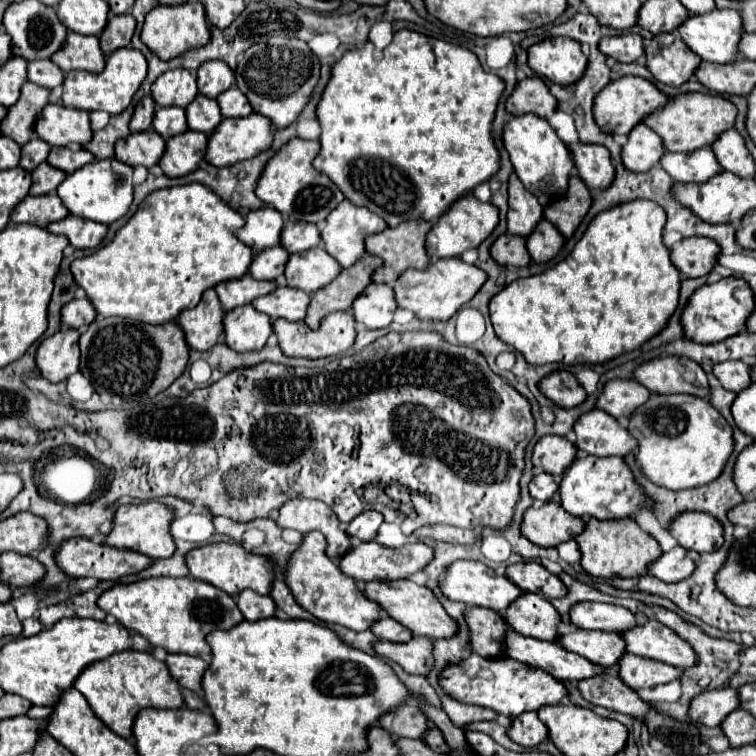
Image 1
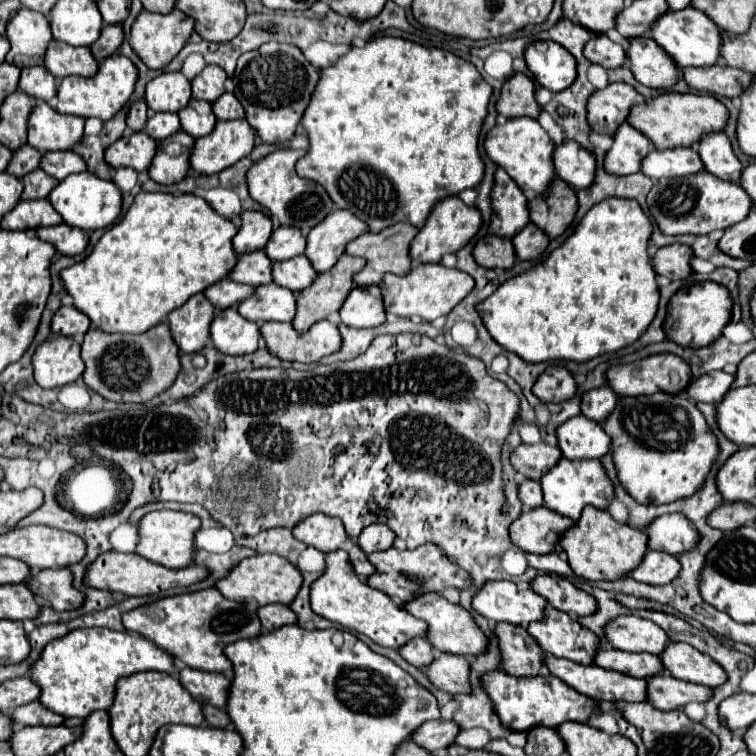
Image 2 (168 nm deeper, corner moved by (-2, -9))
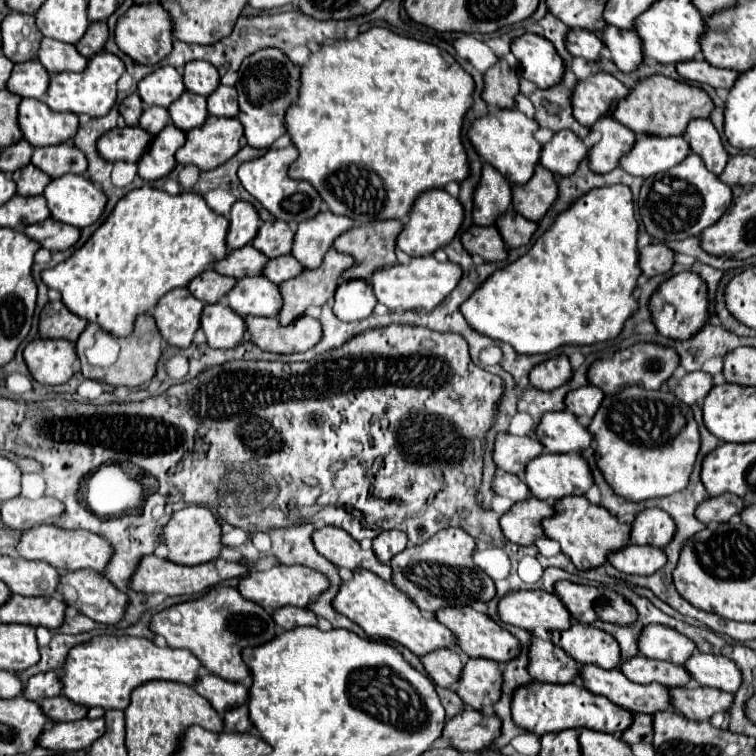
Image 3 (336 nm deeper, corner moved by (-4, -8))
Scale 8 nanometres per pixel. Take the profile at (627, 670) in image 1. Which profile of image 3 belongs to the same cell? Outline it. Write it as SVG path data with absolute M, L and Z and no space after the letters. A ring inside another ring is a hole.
M680 686L668 690L672 706L688 720L708 720L714 712L726 712L734 698L734 694L702 686Z

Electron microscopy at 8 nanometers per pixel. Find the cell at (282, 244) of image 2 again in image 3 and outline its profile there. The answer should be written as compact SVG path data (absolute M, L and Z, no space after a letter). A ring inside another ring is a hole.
M282 220L264 222L258 230L258 238L254 238L252 246L258 248L268 258L278 258L290 254L294 244L294 232Z

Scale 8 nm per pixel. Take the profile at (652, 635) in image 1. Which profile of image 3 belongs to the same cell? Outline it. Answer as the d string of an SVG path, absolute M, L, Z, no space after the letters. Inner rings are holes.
M696 652L686 660L684 668L700 686L718 688L732 694L738 690L742 682L742 674L738 666L726 656Z

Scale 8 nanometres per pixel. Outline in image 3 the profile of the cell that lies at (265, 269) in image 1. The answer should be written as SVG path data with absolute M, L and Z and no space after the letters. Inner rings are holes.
M244 246L240 250L232 250L224 260L214 264L214 270L224 276L232 278L246 278L246 276L260 276L268 258L260 252L254 250L254 246Z

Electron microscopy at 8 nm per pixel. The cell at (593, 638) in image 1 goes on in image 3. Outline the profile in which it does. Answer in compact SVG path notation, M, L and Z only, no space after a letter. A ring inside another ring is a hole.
M642 654L622 662L620 672L638 684L658 682L662 686L674 688L674 686L686 686L690 682L690 676L682 666L672 662L662 662L662 660L650 660Z

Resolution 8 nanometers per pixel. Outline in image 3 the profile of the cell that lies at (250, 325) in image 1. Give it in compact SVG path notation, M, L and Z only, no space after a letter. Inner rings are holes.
M226 302L208 304L202 310L200 328L208 338L210 348L236 348L246 332L246 322Z

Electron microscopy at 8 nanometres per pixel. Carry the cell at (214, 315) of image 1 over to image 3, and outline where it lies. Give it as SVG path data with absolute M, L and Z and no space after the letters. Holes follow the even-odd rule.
M178 288L166 294L154 308L154 318L162 338L178 348L188 348L196 330L200 328L200 314L204 302L194 298L188 288Z

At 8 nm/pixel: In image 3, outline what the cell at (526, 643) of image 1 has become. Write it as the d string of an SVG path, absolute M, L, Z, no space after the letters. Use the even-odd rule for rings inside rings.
M588 664L580 668L580 678L586 690L606 696L616 706L630 712L654 714L658 710L670 708L670 694L662 684L636 684L628 680L618 668L604 670L600 666Z

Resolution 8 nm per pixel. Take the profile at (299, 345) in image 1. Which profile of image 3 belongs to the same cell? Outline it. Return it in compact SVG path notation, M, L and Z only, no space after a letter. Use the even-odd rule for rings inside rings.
M302 316L290 326L282 326L278 318L246 318L252 342L274 354L294 354L314 348L322 340L322 326L312 316Z

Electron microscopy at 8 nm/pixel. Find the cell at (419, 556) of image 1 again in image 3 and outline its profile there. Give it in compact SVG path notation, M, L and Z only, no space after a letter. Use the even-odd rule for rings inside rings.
M454 526L444 528L428 542L410 546L390 560L392 584L426 614L434 614L442 606L466 606L472 600L488 602L496 590L492 578L472 564L474 546L474 538L466 530Z

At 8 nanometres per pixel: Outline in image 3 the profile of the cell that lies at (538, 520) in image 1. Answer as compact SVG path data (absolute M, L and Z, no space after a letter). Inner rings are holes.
M530 496L528 500L514 504L500 518L500 526L510 542L520 546L530 546L544 536L542 520L550 516L554 516L554 508L548 502Z

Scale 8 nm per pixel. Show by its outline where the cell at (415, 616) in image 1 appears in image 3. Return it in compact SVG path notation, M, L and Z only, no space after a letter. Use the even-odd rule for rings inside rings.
M444 606L440 608L436 614L436 620L442 622L446 628L452 630L456 642L456 648L464 654L468 654L470 658L488 658L494 662L508 662L510 658L514 658L518 654L518 640L504 628L500 628L492 618L488 618L482 612L476 612L470 606Z

